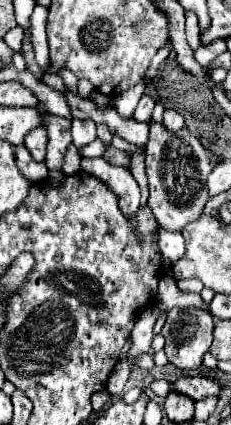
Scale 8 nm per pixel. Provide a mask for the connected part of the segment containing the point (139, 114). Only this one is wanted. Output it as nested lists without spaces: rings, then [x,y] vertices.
[[[143,95],[141,101],[139,101],[139,105],[137,105],[137,109],[133,111],[133,119],[147,123],[149,117],[151,117],[151,113],[153,113],[153,107],[155,107],[155,99],[151,95]]]

